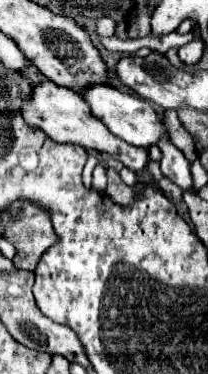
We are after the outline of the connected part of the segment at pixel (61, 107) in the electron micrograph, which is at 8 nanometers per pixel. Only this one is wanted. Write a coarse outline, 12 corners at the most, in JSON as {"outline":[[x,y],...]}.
{"outline":[[33,87],[23,119],[53,141],[109,153],[133,173],[147,149],[127,145],[79,93]]}

